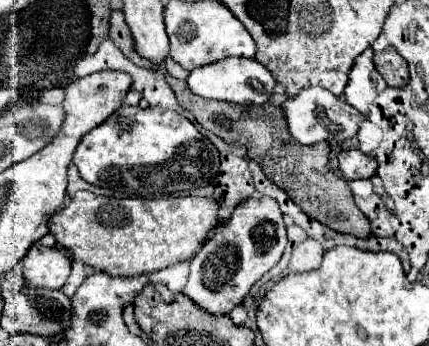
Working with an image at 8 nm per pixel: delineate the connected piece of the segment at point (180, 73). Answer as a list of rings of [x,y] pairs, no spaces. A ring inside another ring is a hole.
[[[165,58],[165,62],[163,62],[163,68],[167,70],[167,74],[171,74],[173,78],[179,78],[179,80],[185,80],[187,78],[187,70],[183,70],[173,58]]]

